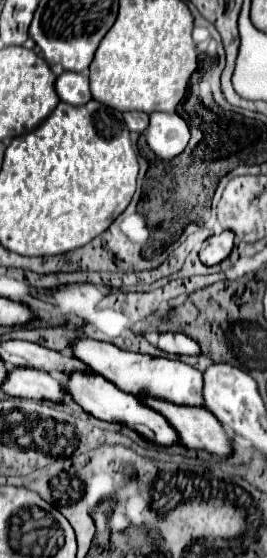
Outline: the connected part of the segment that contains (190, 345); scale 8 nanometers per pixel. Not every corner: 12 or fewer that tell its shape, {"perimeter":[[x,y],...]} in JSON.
{"perimeter":[[161,334],[159,344],[169,354],[203,354],[185,334]]}

